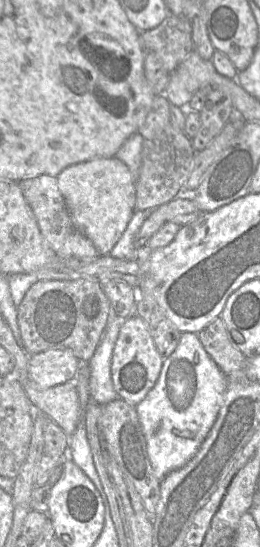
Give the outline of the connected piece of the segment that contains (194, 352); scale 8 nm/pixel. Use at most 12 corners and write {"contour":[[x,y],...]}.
{"contour":[[183,332],[135,406],[157,479],[198,451],[226,380]]}

